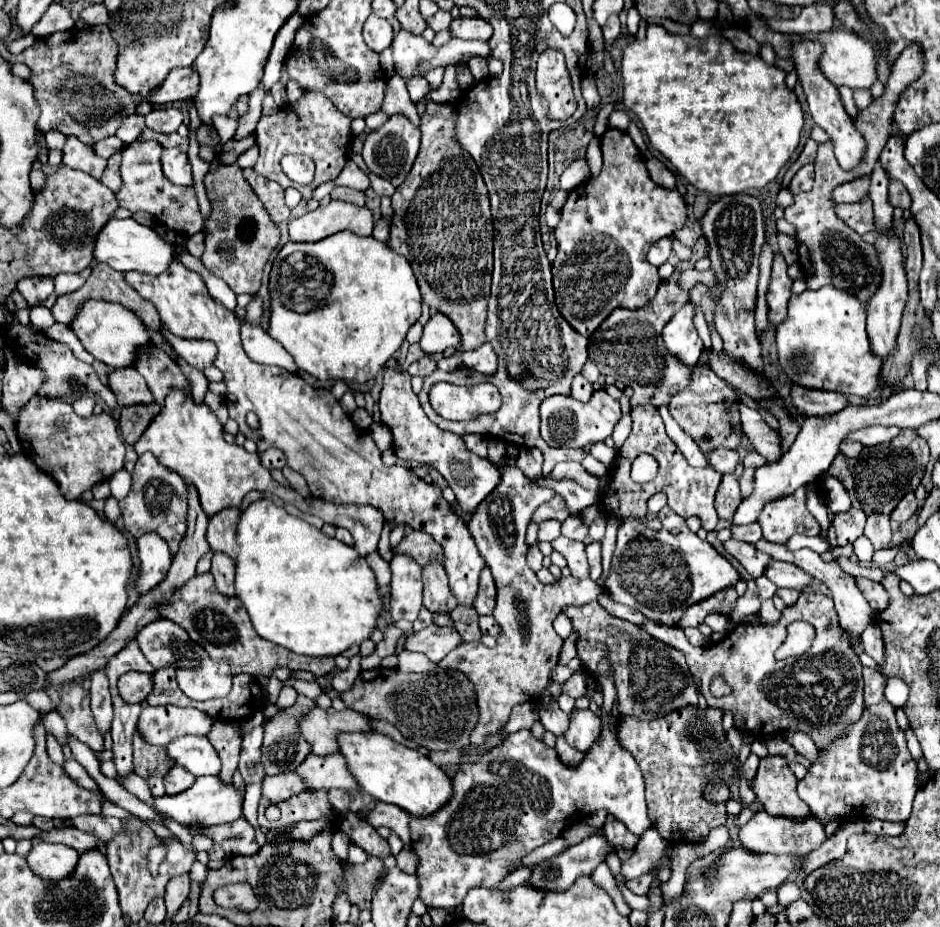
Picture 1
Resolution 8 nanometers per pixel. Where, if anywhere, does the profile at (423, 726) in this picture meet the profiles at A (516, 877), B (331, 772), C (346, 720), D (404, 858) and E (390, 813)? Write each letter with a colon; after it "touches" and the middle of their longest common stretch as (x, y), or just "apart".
A: apart
B: apart
C: touches (358, 712)
D: apart
E: apart

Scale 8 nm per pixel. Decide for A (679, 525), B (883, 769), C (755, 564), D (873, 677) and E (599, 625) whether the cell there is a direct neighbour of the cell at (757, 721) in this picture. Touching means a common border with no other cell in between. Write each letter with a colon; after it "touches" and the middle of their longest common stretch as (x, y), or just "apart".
A: touches (660, 622)
B: touches (846, 731)
C: apart
D: touches (863, 687)
E: touches (692, 676)

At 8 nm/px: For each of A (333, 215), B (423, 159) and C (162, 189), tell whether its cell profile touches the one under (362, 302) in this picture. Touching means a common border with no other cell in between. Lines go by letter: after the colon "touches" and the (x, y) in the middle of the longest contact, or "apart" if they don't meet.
A: touches (331, 234)
B: touches (412, 270)
C: apart

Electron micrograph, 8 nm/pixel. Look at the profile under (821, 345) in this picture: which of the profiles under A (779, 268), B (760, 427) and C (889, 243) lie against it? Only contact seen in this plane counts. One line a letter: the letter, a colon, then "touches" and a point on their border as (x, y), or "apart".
A: touches (786, 311)
B: apart
C: touches (868, 337)

